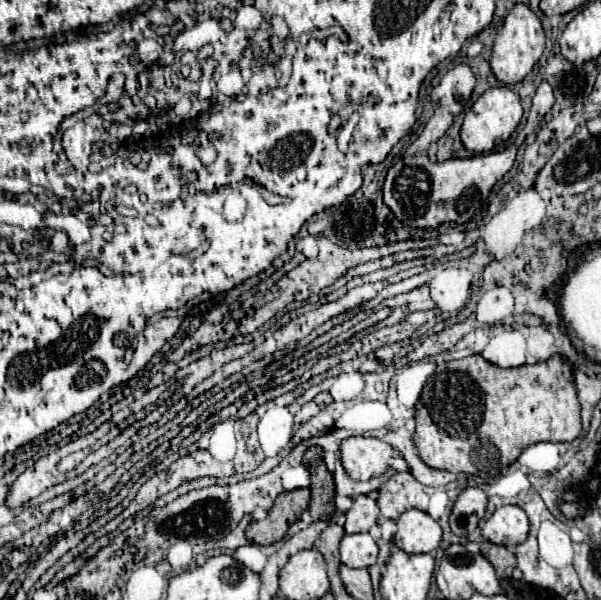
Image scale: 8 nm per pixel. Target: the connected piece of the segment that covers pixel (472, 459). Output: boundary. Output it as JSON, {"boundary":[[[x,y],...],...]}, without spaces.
{"boundary":[[[470,355],[458,361],[446,361],[424,383],[416,405],[414,441],[420,459],[434,469],[450,473],[470,473],[478,477],[496,477],[512,465],[518,455],[534,443],[574,441],[580,435],[580,407],[572,377],[572,365],[554,355],[548,361],[522,365],[516,369],[500,369],[488,363],[482,355]]]}

